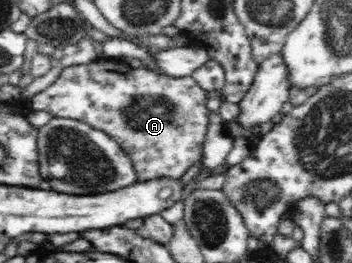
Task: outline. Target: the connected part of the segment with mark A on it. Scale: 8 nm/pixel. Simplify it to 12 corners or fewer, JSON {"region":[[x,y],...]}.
{"region":[[121,59],[26,104],[116,138],[137,182],[203,161],[208,98]]}

